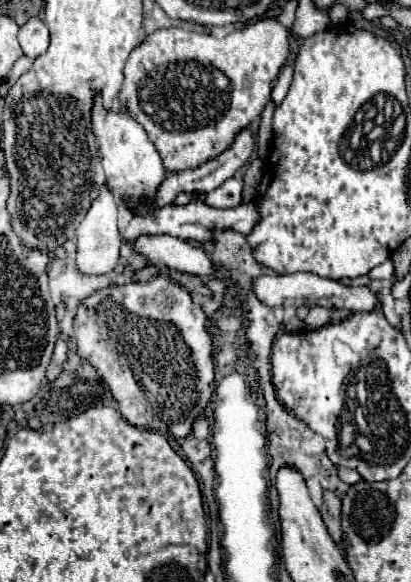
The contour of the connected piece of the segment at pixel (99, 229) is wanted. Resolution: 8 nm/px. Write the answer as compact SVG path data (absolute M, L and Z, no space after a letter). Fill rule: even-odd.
M101 187L99 195L95 197L89 213L85 215L83 223L77 227L77 267L85 275L103 275L115 269L119 261L121 249L121 235L117 229L117 203L109 187Z

